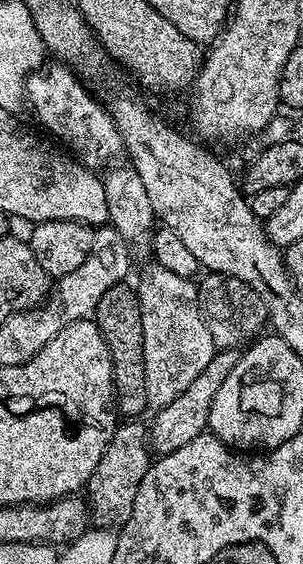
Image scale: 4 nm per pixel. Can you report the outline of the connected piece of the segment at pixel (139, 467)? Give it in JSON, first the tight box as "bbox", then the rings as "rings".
{"bbox":[85,421,151,529],"rings":[[[141,421],[122,422],[120,426],[118,426],[117,432],[115,432],[114,435],[111,437],[111,441],[107,445],[107,449],[103,453],[103,457],[99,457],[99,465],[95,465],[95,473],[91,476],[91,478],[89,478],[85,486],[86,492],[89,491],[91,493],[91,497],[89,496],[89,508],[92,520],[98,528],[115,529],[124,526],[124,523],[126,523],[127,520],[130,519],[131,509],[134,507],[135,495],[136,493],[138,493],[139,485],[143,481],[143,477],[146,473],[149,472],[151,466],[151,458],[149,459],[149,455],[151,456],[151,444],[149,441],[149,432],[147,430],[146,424],[144,422],[141,424]]]}

